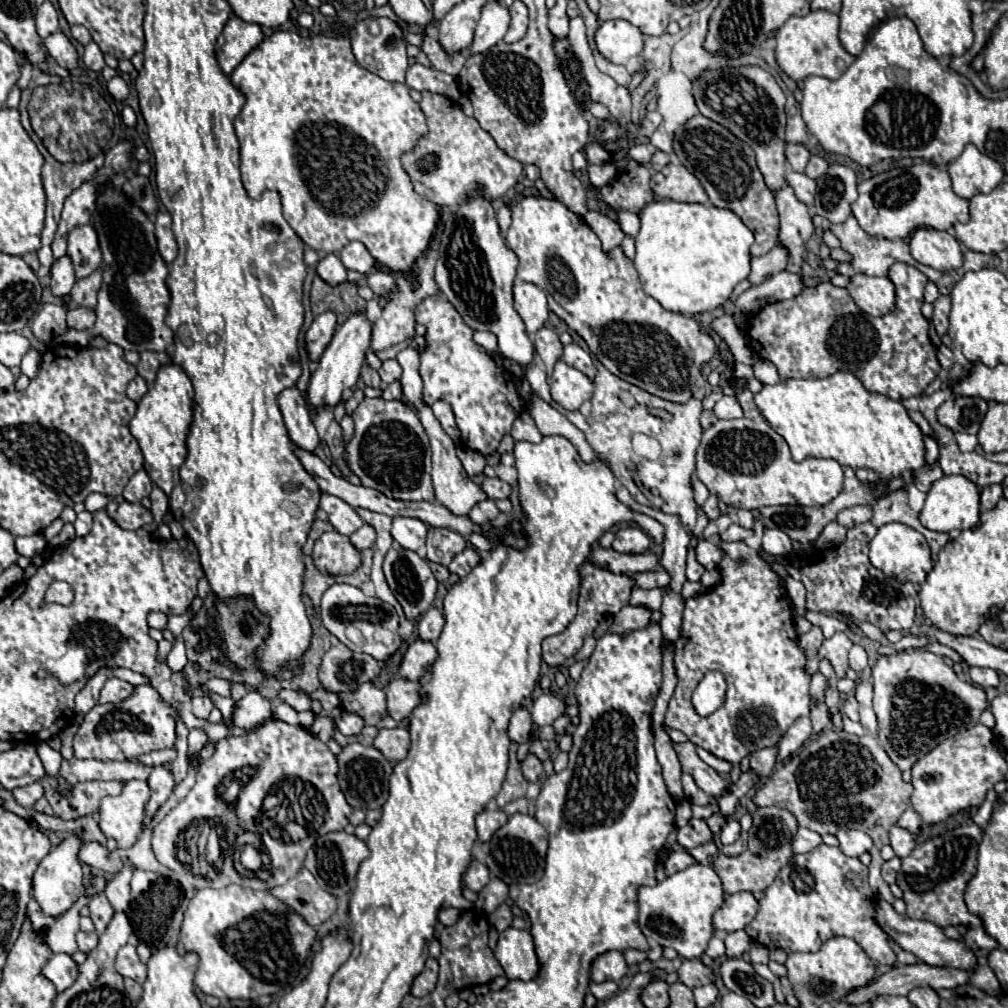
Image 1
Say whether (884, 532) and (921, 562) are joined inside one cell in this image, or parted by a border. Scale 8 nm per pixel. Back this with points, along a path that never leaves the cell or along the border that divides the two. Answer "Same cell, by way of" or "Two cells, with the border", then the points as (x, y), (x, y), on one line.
Same cell, by way of (900, 544)

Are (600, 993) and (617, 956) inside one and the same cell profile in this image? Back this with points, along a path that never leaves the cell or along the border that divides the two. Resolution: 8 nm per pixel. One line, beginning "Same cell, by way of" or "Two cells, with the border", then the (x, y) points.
Two cells, with the border (590, 980), (593, 980), (595, 983), (604, 983), (605, 981), (612, 980), (614, 982), (620, 983)

